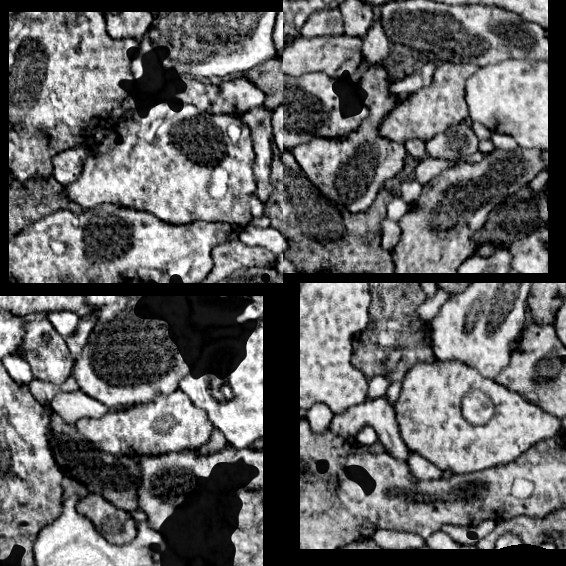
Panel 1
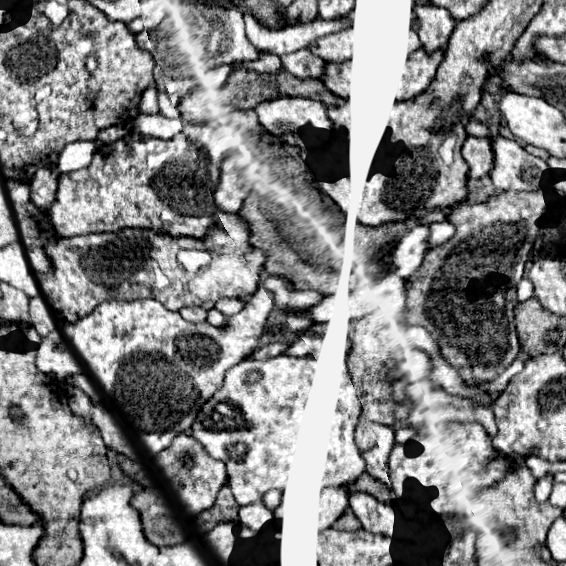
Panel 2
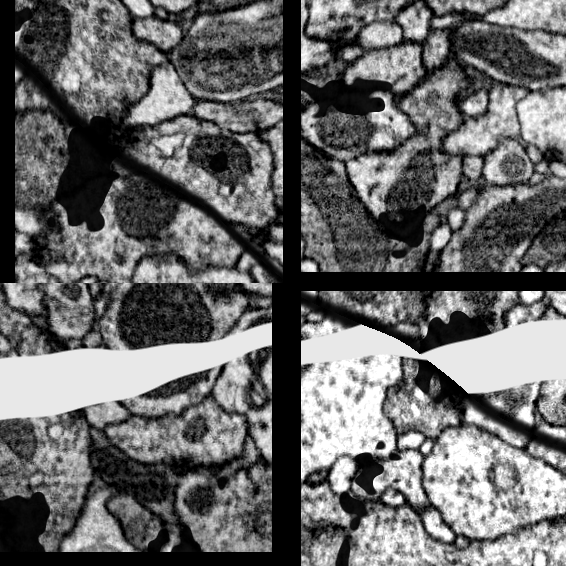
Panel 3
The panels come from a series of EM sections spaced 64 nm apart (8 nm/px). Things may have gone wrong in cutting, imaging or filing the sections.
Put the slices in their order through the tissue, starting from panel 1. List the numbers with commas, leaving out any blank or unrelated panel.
1, 3, 2

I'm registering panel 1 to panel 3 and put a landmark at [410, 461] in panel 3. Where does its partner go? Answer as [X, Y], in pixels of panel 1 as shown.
[383, 402]

